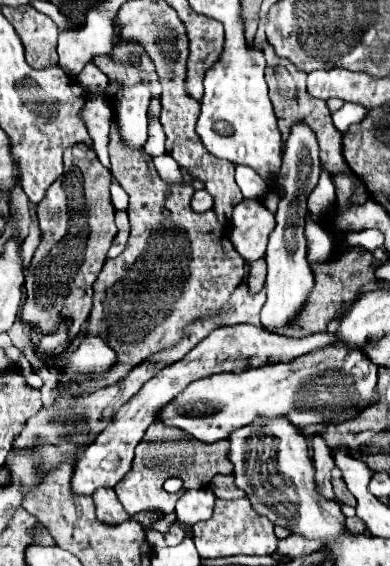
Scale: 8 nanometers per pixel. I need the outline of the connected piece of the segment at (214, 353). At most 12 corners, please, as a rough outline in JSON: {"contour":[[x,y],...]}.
{"contour":[[253,324],[217,328],[165,366],[75,464],[73,492],[113,488],[155,412],[193,380],[333,344]]}

